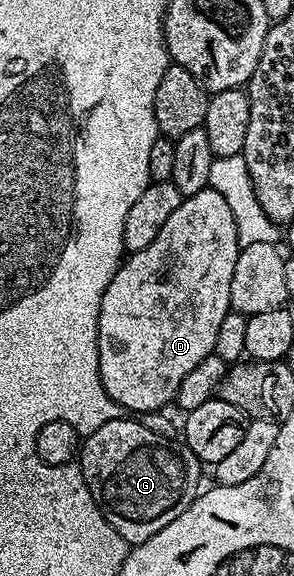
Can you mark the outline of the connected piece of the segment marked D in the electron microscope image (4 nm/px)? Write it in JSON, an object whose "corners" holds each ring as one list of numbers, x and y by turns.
{"corners":[[208,188,184,198,181,204,177,204,177,209,169,215,169,220,165,220,165,224,161,224,161,232,157,232,157,236,153,236,153,244,149,244,149,248,134,251,120,265,113,280,109,280,109,288,105,288,105,296,101,300,99,309,99,379,108,396,124,411,135,416,143,416,139,414,150,416,167,408,163,406,172,405,185,376,189,376,189,372,193,372,193,368,197,368,197,364,201,364,201,360,205,360,205,356,215,353,217,331,220,330,225,316,232,313,229,286,233,284,233,268,237,268,237,256,240,249,237,223,233,218,232,209,225,202,223,195]]}

